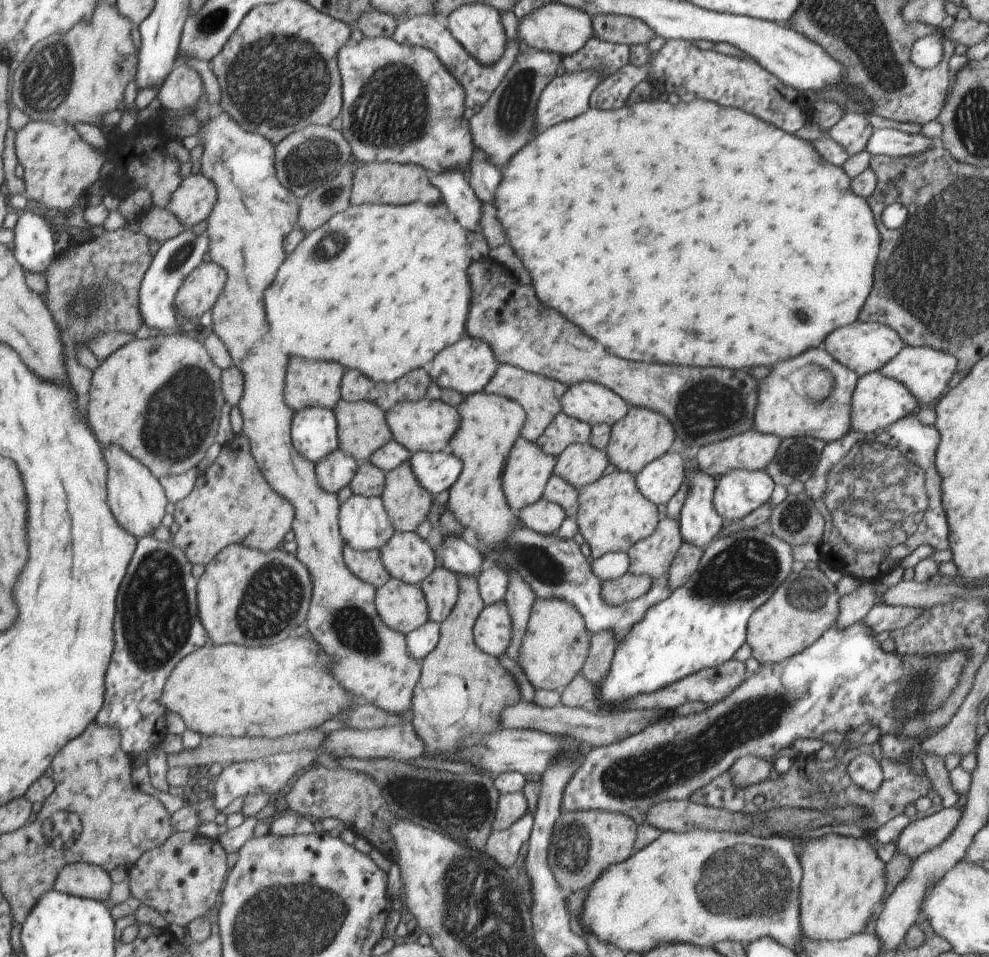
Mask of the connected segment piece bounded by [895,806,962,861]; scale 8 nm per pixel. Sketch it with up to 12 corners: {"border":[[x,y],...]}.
{"border":[[962,808],[909,822],[896,851],[914,861],[956,828]]}

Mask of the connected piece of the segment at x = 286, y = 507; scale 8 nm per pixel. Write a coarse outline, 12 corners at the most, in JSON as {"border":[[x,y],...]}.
{"border":[[237,435],[176,504],[173,544],[206,567],[281,548],[296,509]]}

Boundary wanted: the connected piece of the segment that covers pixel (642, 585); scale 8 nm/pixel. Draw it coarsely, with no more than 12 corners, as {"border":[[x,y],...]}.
{"border":[[625,572],[603,582],[605,604],[622,604],[645,595],[649,576]]}

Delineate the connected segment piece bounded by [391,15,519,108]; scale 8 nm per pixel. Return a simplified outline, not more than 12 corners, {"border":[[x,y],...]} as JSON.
{"border":[[429,15],[397,22],[391,37],[433,52],[465,89],[469,108],[485,104],[519,52],[506,44],[491,67],[477,63]]}

